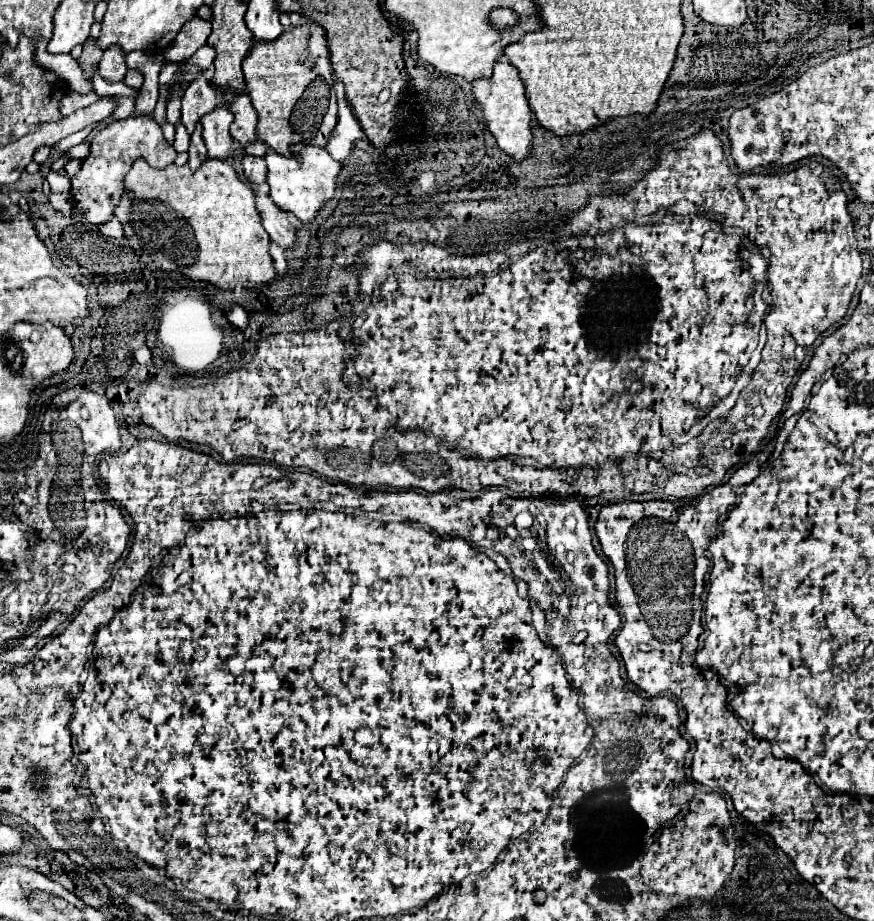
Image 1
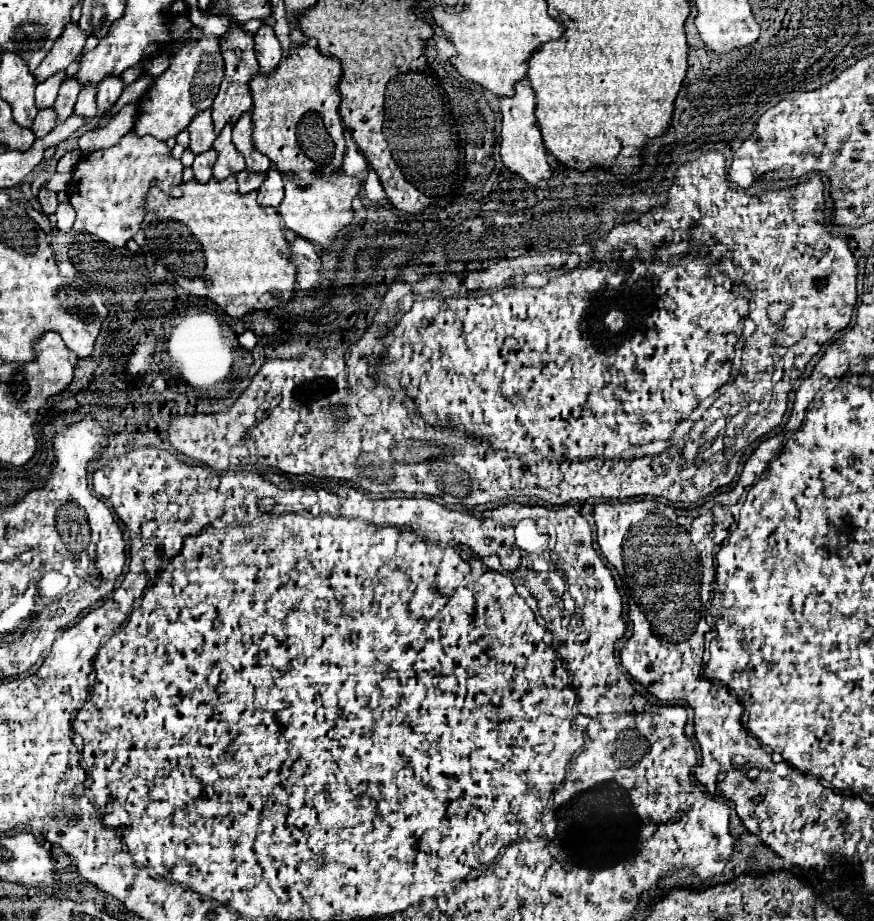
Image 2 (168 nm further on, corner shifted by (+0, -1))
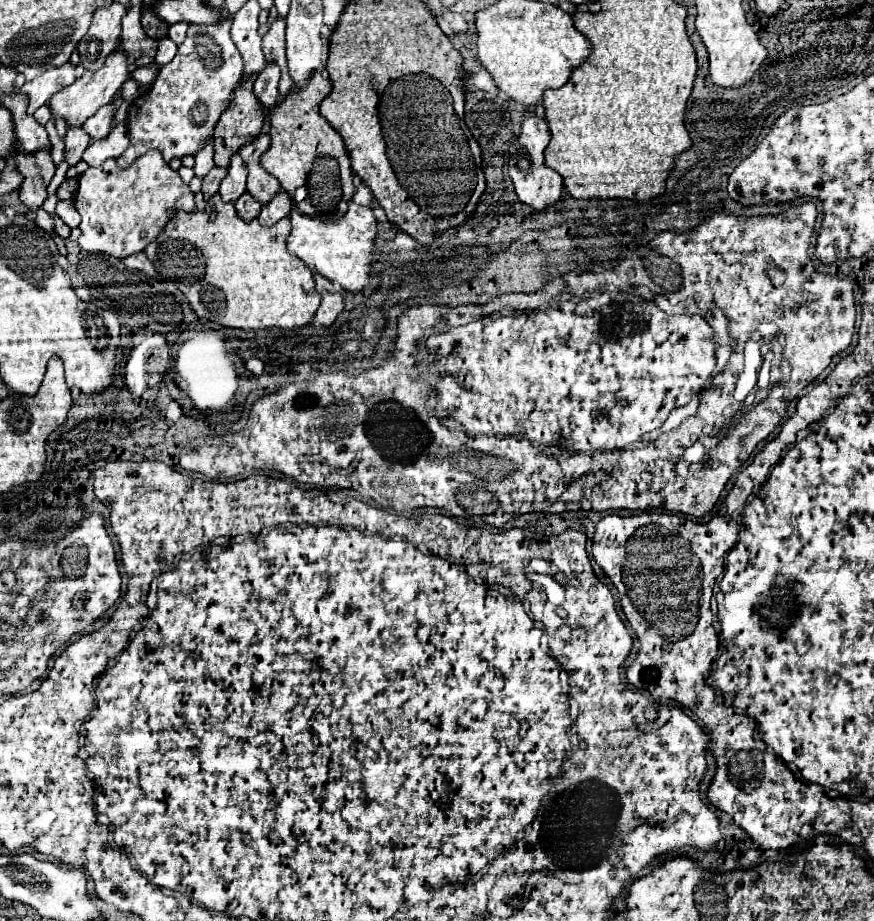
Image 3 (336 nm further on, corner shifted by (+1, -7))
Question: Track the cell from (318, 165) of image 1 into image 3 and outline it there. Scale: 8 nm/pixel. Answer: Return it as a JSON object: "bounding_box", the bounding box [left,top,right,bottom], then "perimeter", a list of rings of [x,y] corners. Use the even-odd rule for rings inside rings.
{"bounding_box":[287,202,377,294],"perimeter":[[[349,202],[349,210],[345,216],[321,216],[307,218],[293,210],[289,216],[293,224],[293,232],[289,236],[287,248],[293,256],[305,262],[313,272],[319,272],[327,280],[339,284],[343,290],[357,294],[371,282],[371,264],[377,240],[377,220],[371,208]]]}

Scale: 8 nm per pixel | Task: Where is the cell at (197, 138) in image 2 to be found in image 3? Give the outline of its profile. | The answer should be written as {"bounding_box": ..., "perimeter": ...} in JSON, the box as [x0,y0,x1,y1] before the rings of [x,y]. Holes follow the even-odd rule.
{"bounding_box":[195,144,213,178],"perimeter":[[[207,144],[197,156],[195,156],[195,176],[205,178],[207,172],[213,168],[213,144]]]}

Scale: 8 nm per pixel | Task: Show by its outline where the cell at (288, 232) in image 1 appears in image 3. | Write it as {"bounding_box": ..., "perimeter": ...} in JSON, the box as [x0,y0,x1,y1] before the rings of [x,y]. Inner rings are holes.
{"bounding_box":[313,274,345,326],"perimeter":[[[313,274],[315,276],[315,288],[321,296],[321,306],[315,314],[315,326],[331,326],[345,310],[343,306],[343,294],[341,290],[327,282],[321,274]]]}

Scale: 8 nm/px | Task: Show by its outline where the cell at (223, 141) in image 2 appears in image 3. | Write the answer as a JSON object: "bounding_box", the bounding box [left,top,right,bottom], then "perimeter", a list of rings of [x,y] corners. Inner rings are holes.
{"bounding_box":[219,154,247,202],"perimeter":[[[235,154],[235,158],[231,158],[227,178],[221,182],[219,194],[223,202],[235,202],[245,192],[245,182],[247,182],[247,166],[243,166],[243,160],[239,158],[239,154]]]}

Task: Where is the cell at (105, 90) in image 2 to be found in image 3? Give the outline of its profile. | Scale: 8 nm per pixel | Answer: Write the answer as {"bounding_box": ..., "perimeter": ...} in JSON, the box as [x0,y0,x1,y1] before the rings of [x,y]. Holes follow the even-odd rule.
{"bounding_box":[83,104,115,140],"perimeter":[[[107,104],[103,106],[95,116],[91,116],[85,124],[83,130],[91,140],[105,140],[111,132],[111,124],[113,124],[113,112],[115,112],[115,104]]]}

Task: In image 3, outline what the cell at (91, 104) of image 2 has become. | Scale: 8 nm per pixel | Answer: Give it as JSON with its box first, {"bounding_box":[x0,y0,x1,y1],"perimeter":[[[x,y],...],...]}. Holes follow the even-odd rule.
{"bounding_box":[65,128,91,166],"perimeter":[[[69,128],[65,134],[65,162],[69,166],[75,166],[83,160],[83,152],[91,144],[91,138],[83,134],[83,128]]]}

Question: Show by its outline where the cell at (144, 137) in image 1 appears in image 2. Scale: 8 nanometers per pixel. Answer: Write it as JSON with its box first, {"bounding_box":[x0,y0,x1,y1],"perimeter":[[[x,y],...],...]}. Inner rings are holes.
{"bounding_box":[70,130,182,246],"perimeter":[[[134,130],[128,132],[126,136],[120,138],[120,142],[116,146],[98,150],[98,152],[90,152],[84,154],[80,158],[80,162],[76,164],[76,170],[72,172],[72,182],[70,182],[70,204],[76,210],[76,220],[74,220],[74,230],[76,232],[88,232],[92,236],[96,236],[98,240],[104,240],[112,246],[126,246],[126,242],[134,236],[134,232],[140,228],[142,220],[144,220],[144,196],[152,184],[152,180],[160,182],[158,188],[170,196],[180,196],[180,188],[178,184],[182,182],[182,164],[180,160],[172,158],[170,148],[156,140],[154,136],[138,136]]]}

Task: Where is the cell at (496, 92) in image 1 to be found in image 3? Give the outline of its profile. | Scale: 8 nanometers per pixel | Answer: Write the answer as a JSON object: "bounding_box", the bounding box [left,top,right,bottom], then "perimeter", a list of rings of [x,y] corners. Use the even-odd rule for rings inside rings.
{"bounding_box":[509,114,563,212],"perimeter":[[[525,114],[521,136],[509,146],[509,174],[515,184],[515,192],[523,204],[531,206],[537,212],[545,212],[549,206],[559,202],[563,194],[563,178],[555,170],[545,166],[545,148],[549,140],[551,134],[547,122],[537,118],[535,114]]]}

